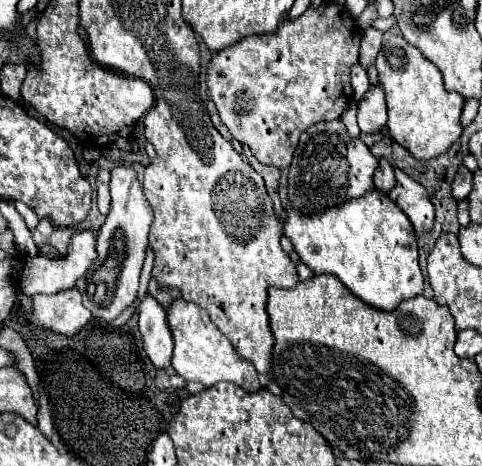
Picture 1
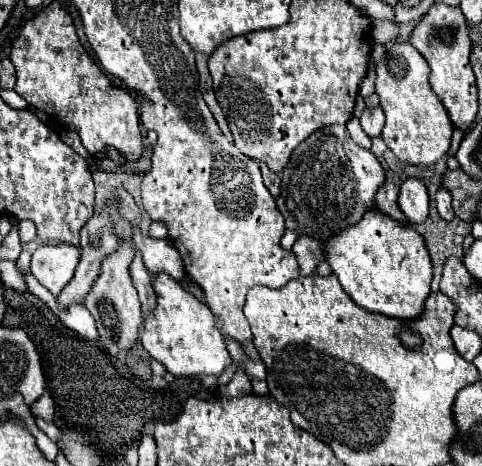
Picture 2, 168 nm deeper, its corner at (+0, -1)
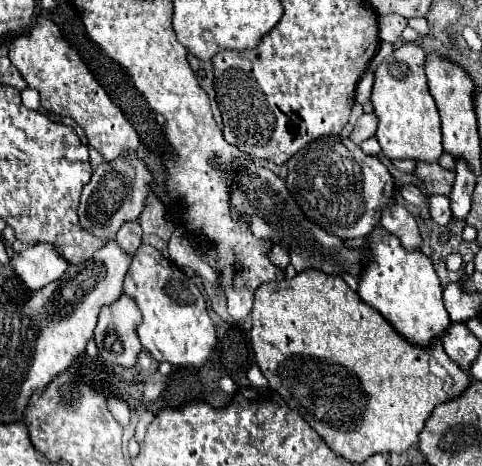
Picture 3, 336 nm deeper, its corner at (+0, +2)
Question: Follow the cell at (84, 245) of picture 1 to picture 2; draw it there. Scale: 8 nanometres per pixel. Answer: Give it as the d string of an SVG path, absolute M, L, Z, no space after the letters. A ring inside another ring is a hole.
M70 244L40 246L32 254L32 274L52 294L60 294L62 288L72 280L80 260L80 250Z

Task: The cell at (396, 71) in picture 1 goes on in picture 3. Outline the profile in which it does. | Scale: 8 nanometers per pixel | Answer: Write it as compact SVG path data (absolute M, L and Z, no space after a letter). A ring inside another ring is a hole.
M402 43L394 53L380 63L376 69L376 81L372 87L372 105L378 115L376 139L382 153L390 159L416 159L434 163L444 153L442 147L442 125L438 119L438 109L428 91L428 81L424 73L426 53L418 43Z

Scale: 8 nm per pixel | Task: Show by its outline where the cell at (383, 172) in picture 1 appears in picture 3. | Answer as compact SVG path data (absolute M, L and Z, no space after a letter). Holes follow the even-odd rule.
M396 199L388 207L384 207L380 225L392 235L396 235L406 249L418 249L422 243L414 217L406 211L406 207L396 203Z

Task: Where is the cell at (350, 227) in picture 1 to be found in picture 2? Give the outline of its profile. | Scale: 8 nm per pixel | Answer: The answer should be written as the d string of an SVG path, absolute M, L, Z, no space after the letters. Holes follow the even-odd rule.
M374 208L358 224L326 242L326 262L358 306L400 320L420 318L424 312L432 282L432 260L424 238L412 226L382 216Z

